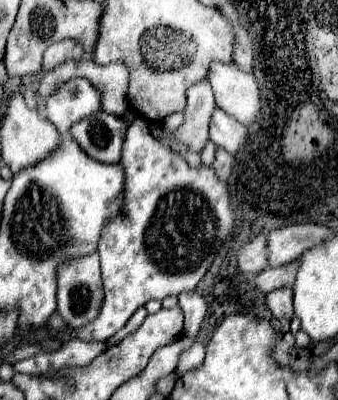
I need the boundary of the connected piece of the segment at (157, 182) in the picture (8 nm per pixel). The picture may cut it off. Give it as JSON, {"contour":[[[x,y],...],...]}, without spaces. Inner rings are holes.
{"contour":[[[143,117],[129,125],[119,165],[125,173],[123,211],[105,223],[99,239],[105,287],[101,313],[85,327],[73,329],[55,311],[47,321],[47,329],[55,333],[73,333],[83,341],[107,341],[147,301],[193,291],[233,229],[227,185],[215,177],[211,167],[189,167],[179,153],[151,135]]]}

